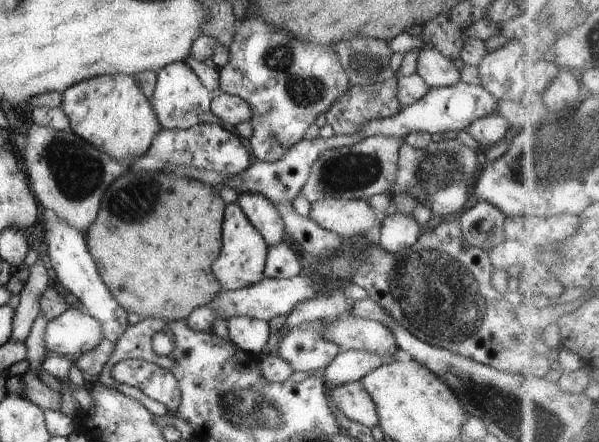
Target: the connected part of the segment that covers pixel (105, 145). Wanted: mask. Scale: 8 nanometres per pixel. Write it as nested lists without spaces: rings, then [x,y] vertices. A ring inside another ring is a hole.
[[[129,74],[104,75],[73,84],[62,93],[60,106],[69,120],[69,131],[116,160],[137,159],[145,155],[153,138],[162,130],[150,101],[141,92],[137,78]]]

